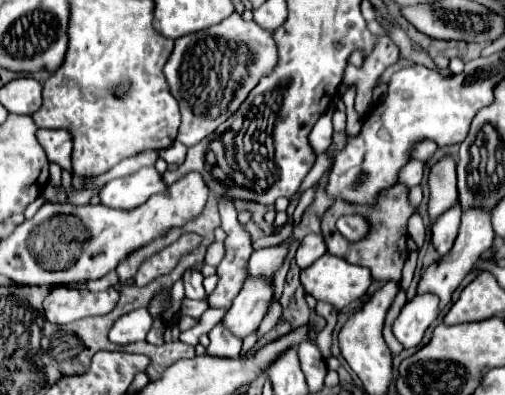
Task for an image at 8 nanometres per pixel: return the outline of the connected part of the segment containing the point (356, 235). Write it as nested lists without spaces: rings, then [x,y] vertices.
[[[347,215],[337,221],[339,233],[349,241],[361,241],[369,233],[369,223],[361,215]]]

